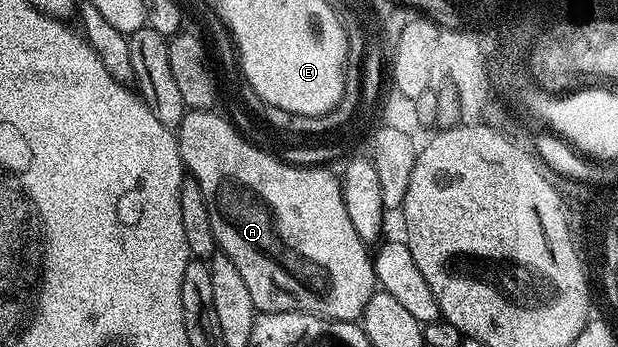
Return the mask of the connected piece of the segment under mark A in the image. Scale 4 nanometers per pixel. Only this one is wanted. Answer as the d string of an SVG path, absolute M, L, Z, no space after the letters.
M210 108L186 112L180 126L175 130L177 147L181 153L184 169L197 181L203 192L203 200L207 204L207 212L211 216L211 228L220 253L226 254L231 260L231 264L235 264L239 276L243 276L247 288L251 291L251 300L255 300L257 311L263 314L274 314L288 310L301 310L304 314L317 314L321 318L333 318L337 322L357 322L363 308L367 308L367 300L375 292L377 277L373 271L370 247L359 236L359 232L355 232L355 227L347 216L347 207L343 205L340 177L329 170L321 170L323 168L320 165L283 164L280 157L265 158L267 154L264 149L255 148L249 139L242 137L240 131L224 113L216 114L215 111L216 109Z

